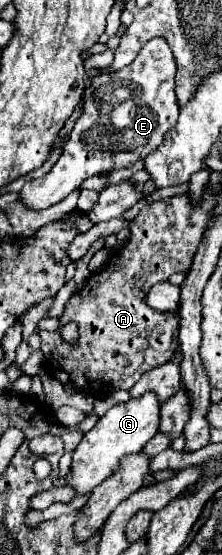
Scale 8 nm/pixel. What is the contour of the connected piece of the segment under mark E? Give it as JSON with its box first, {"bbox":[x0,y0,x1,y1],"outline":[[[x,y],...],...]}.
{"bbox":[20,38,180,210],"outline":[[[152,38],[132,64],[118,72],[104,72],[90,78],[90,86],[84,90],[82,98],[82,116],[76,120],[58,162],[40,180],[24,184],[20,192],[22,202],[32,210],[48,208],[78,190],[86,178],[128,168],[156,150],[164,134],[174,130],[178,122],[180,108],[174,94],[174,76],[176,62],[170,46],[164,38]]]}

